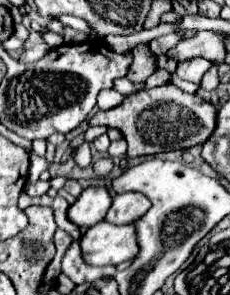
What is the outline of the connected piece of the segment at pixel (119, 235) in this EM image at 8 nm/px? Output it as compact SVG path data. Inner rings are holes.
M107 220L91 226L81 240L83 258L91 266L117 266L139 254L137 232L133 224L111 224Z

